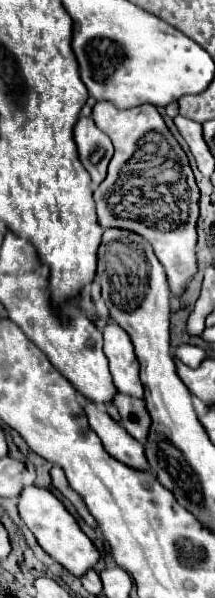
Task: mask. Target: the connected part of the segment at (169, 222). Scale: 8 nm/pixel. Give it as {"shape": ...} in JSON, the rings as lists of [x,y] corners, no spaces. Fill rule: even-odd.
{"shape":[[[97,102],[91,118],[115,146],[107,178],[95,190],[101,226],[125,226],[125,230],[143,234],[143,238],[153,244],[157,258],[165,266],[171,292],[181,296],[187,288],[187,282],[197,272],[195,246],[199,188],[187,154],[165,126],[159,110],[151,104],[135,106],[131,110],[117,110],[111,106],[111,102]],[[181,174],[185,176],[185,184],[179,184]]]}

